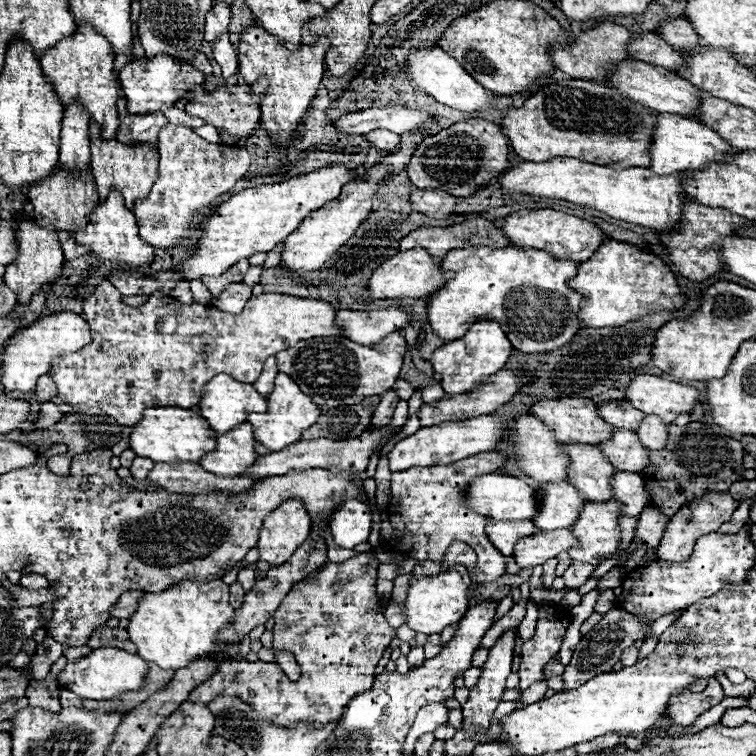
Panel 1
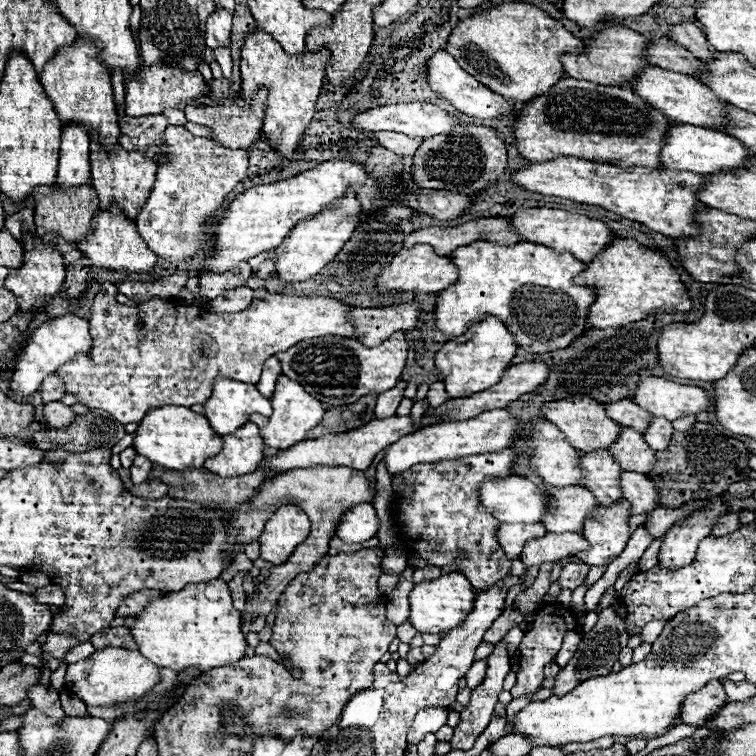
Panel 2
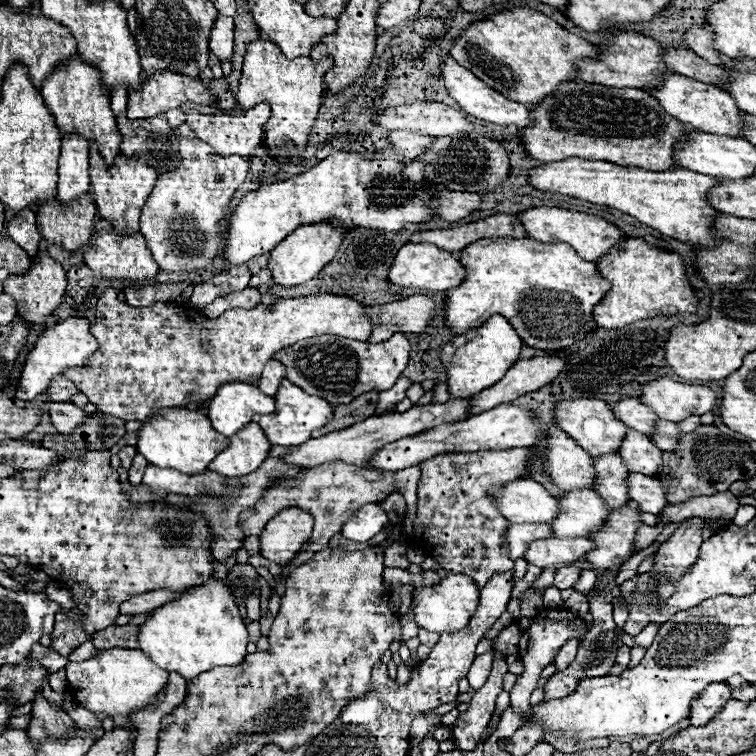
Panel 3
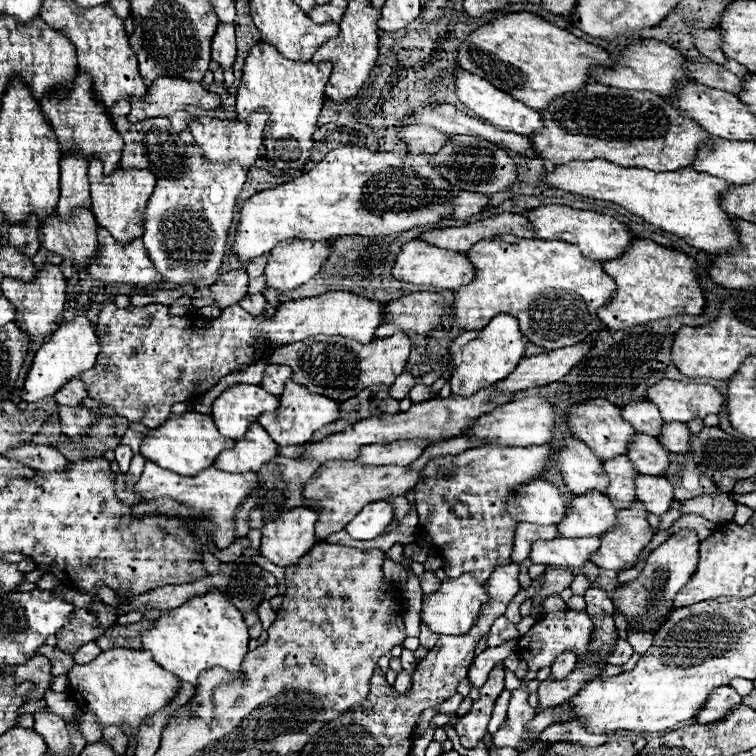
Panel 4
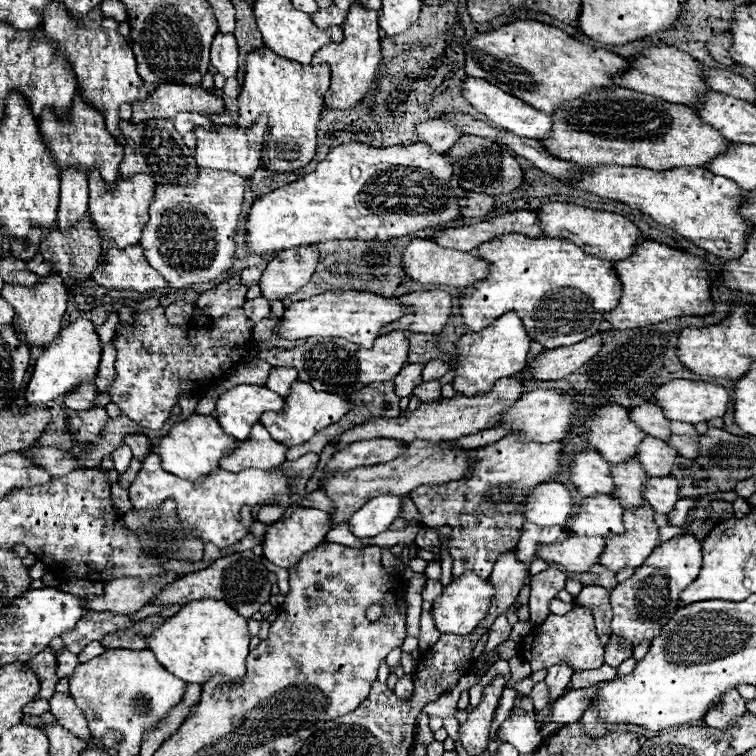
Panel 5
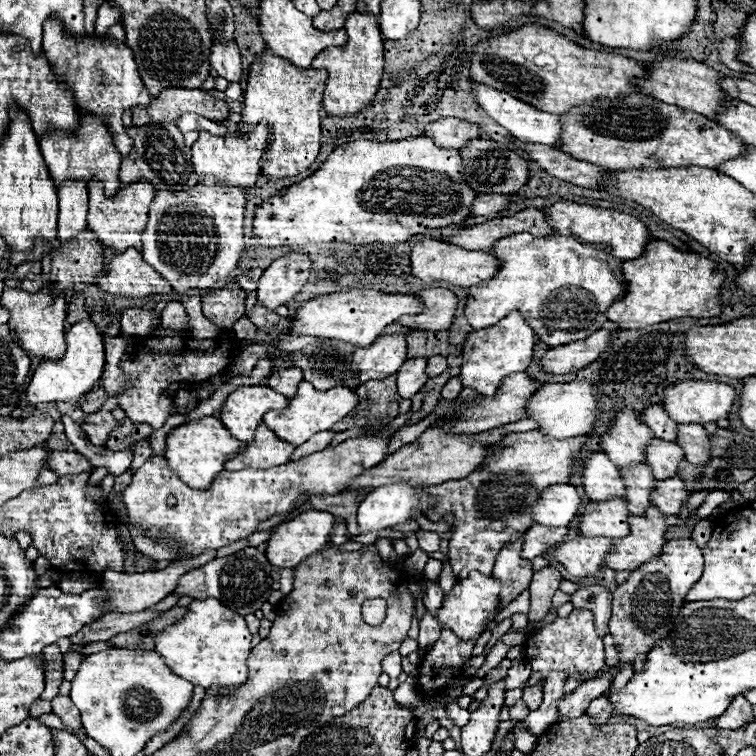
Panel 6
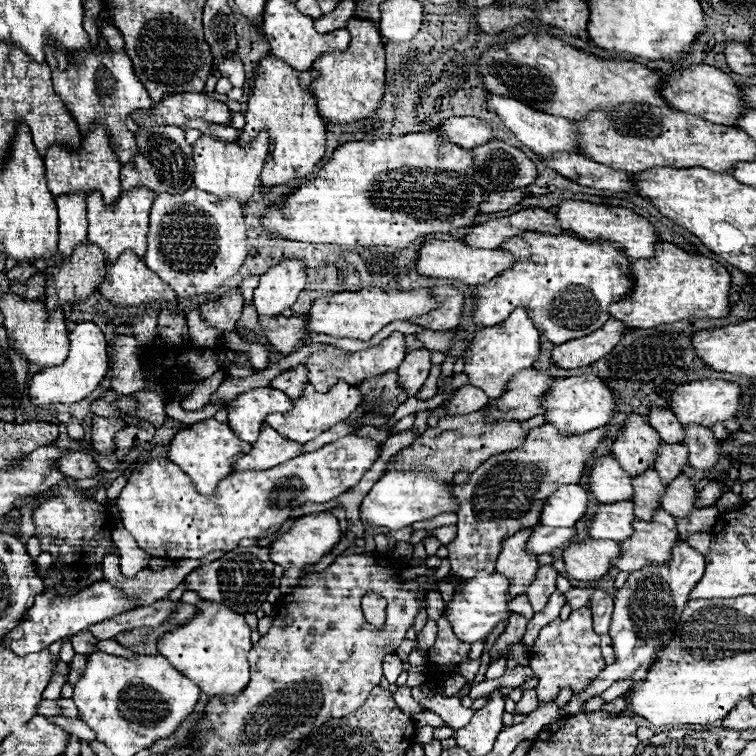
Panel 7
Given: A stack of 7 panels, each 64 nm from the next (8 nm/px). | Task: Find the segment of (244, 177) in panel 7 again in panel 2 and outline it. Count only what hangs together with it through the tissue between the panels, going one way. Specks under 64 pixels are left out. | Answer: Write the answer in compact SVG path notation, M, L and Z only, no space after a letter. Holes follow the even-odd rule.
M264 90L256 92L252 102L246 102L240 98L240 94L234 94L232 100L226 100L224 104L202 106L202 108L186 106L184 112L190 122L210 128L210 132L212 132L210 138L214 142L218 142L220 146L230 148L230 150L248 150L260 138L260 128L262 128L264 116L266 116L266 92Z

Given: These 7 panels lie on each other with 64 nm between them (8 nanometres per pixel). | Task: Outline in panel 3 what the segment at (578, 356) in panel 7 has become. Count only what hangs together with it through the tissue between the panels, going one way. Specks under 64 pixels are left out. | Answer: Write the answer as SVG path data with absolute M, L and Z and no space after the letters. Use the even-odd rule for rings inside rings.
M558 352L554 356L536 356L536 358L518 360L498 384L494 384L474 396L472 414L480 414L484 410L492 410L500 404L508 404L522 394L534 392L534 390L550 384L552 380L558 378L558 374L566 366L568 366L568 356L564 356L562 352Z

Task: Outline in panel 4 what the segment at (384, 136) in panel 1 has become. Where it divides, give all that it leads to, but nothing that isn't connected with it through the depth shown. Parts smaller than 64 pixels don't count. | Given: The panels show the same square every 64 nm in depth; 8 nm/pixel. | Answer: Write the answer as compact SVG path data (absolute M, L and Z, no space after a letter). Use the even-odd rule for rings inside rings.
M408 126L402 130L404 144L408 152L422 152L426 150L428 154L440 152L440 148L450 140L448 134L432 128L432 126Z

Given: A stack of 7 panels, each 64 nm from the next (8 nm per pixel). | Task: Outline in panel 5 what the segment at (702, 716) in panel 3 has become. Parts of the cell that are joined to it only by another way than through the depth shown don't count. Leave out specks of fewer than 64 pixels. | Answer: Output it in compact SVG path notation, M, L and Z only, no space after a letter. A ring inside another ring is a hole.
M728 692L728 696L724 696L724 704L720 708L716 708L716 712L712 712L712 716L706 716L704 722L712 728L728 728L734 726L736 720L740 716L744 716L748 712L746 708L746 700L738 694L738 692Z

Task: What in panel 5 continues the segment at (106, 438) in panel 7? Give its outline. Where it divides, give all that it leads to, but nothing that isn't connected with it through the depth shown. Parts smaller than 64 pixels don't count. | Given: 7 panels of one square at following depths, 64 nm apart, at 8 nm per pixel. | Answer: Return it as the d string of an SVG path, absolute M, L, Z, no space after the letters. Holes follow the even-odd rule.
M92 408L88 412L74 412L74 416L68 418L68 424L80 442L96 442L108 420L110 416L106 414L106 408Z

